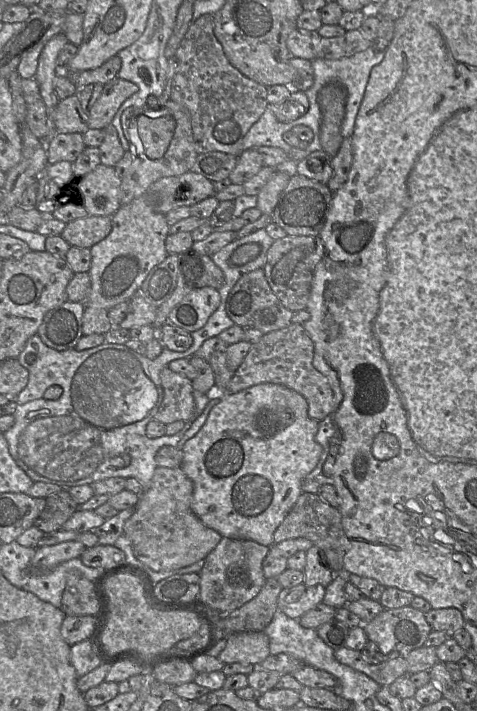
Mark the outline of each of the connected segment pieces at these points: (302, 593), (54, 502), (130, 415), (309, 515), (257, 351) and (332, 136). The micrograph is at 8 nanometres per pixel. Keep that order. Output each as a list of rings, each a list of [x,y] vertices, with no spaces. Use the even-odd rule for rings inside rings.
[[[299,584],[291,588],[283,588],[278,597],[278,608],[288,617],[299,620],[306,612],[323,602],[325,587]]]
[[[61,490],[45,499],[45,508],[34,523],[34,526],[44,533],[52,533],[62,529],[63,524],[80,507],[68,490]]]
[[[259,229],[231,241],[210,256],[224,274],[224,283],[218,289],[220,304],[205,326],[192,333],[193,343],[186,351],[175,352],[163,348],[157,358],[149,359],[126,344],[107,342],[83,351],[58,351],[45,345],[37,333],[30,337],[16,358],[29,372],[28,383],[13,399],[17,403],[14,424],[3,433],[16,464],[33,482],[55,484],[64,489],[90,485],[110,477],[135,478],[145,489],[149,488],[157,467],[155,456],[158,450],[163,446],[177,447],[191,423],[210,401],[206,394],[194,390],[194,415],[185,422],[184,428],[173,436],[149,438],[146,426],[155,420],[154,416],[164,398],[160,379],[162,369],[173,360],[190,359],[206,340],[217,337],[235,324],[226,312],[227,296],[243,274],[264,267],[267,251],[273,242],[265,229]],[[247,243],[259,244],[259,255],[245,265],[232,265],[230,258],[234,250]],[[30,354],[36,356],[32,364],[27,361]],[[54,385],[63,389],[60,398],[43,399],[46,389]]]
[[[302,492],[274,532],[274,544],[294,538],[306,538],[322,549],[326,564],[333,572],[344,569],[344,556],[350,548],[350,540],[342,527],[341,513],[338,508],[331,506],[318,494]]]
[[[291,323],[286,328],[283,328],[283,329],[280,329],[280,330],[276,330],[276,331],[273,331],[273,332],[269,332],[267,334],[264,334],[260,338],[260,340],[258,342],[252,344],[248,354],[246,355],[246,357],[244,358],[242,364],[236,370],[236,372],[234,373],[230,383],[228,384],[227,392],[228,392],[228,394],[235,394],[235,393],[238,393],[238,392],[240,392],[242,390],[250,388],[252,386],[255,386],[255,385],[258,385],[258,384],[264,384],[264,383],[272,383],[272,384],[282,385],[284,387],[292,389],[292,390],[296,391],[297,393],[299,393],[300,395],[302,395],[306,399],[306,401],[308,402],[308,415],[310,416],[310,418],[312,418],[313,420],[315,420],[317,422],[321,422],[333,410],[333,407],[334,407],[334,393],[333,393],[333,390],[332,390],[332,387],[331,387],[331,384],[330,384],[328,378],[325,377],[323,374],[321,374],[313,366],[313,358],[314,358],[314,343],[313,343],[312,339],[310,338],[309,334],[307,333],[307,331],[303,327],[303,325]]]
[[[340,82],[327,84],[318,95],[322,113],[321,147],[332,157],[337,154],[343,142],[341,125],[345,117],[348,96],[348,89]]]

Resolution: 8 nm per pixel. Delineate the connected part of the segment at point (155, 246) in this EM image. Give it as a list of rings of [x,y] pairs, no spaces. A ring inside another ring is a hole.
[[[147,192],[131,203],[121,205],[111,219],[110,234],[90,248],[92,259],[88,273],[91,287],[83,302],[85,306],[106,310],[130,300],[138,293],[150,271],[167,257],[165,240],[170,234],[165,215],[155,211],[154,196]]]

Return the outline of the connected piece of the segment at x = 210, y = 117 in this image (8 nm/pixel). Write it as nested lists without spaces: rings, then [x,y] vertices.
[[[211,14],[191,23],[175,55],[178,67],[170,98],[190,114],[197,153],[218,151],[238,157],[244,151],[243,138],[269,106],[267,87],[246,77],[230,63],[214,34]]]

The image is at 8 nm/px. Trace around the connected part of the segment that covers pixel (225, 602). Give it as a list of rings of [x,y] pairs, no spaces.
[[[222,537],[218,545],[204,559],[199,574],[199,598],[202,603],[221,613],[229,613],[254,598],[266,582],[263,561],[269,551],[270,547],[252,540]]]

